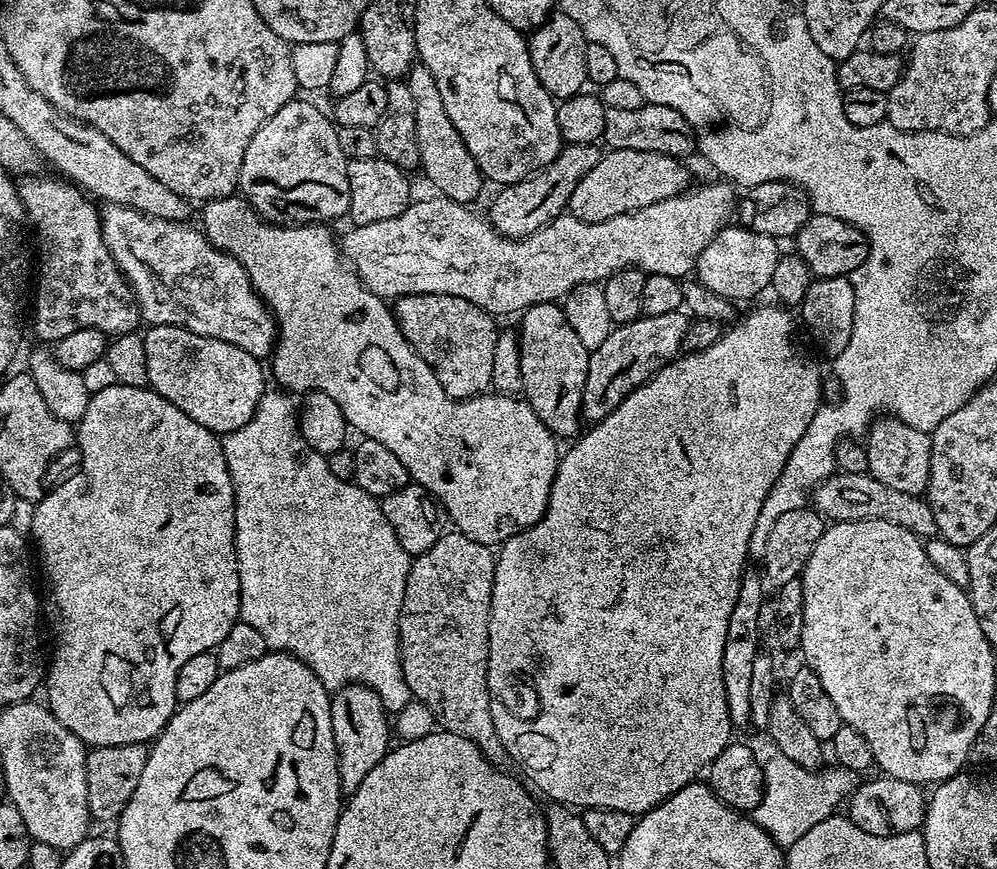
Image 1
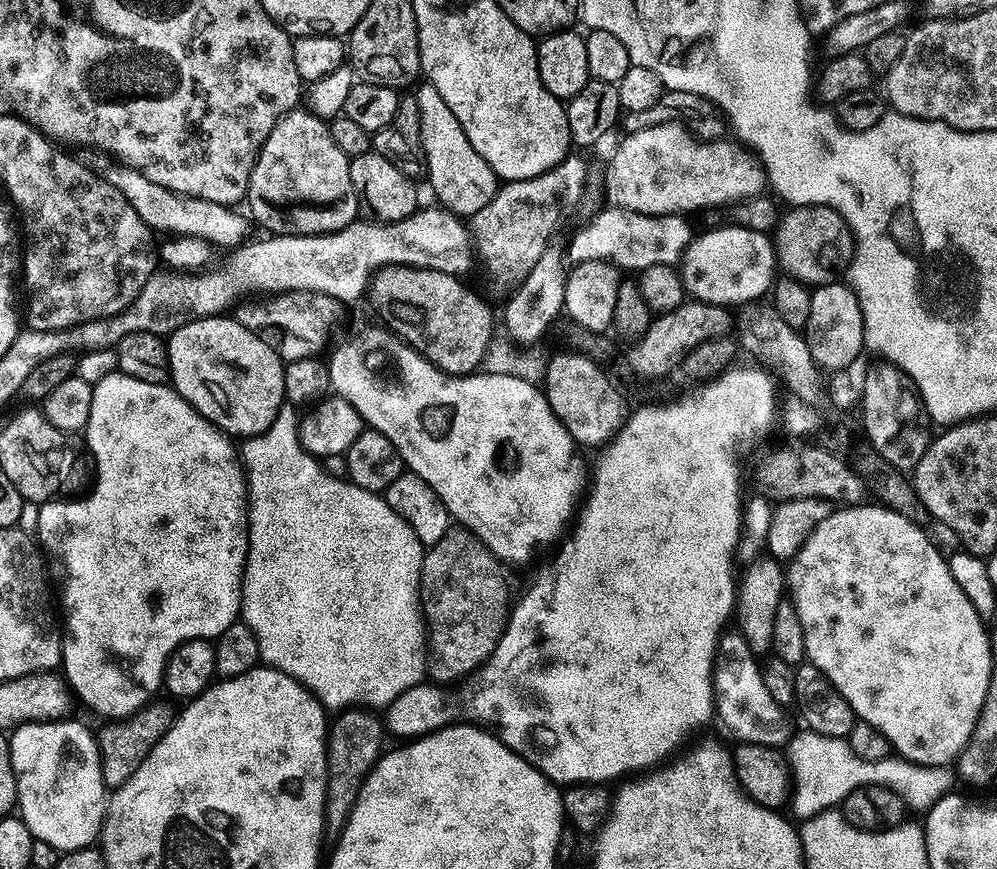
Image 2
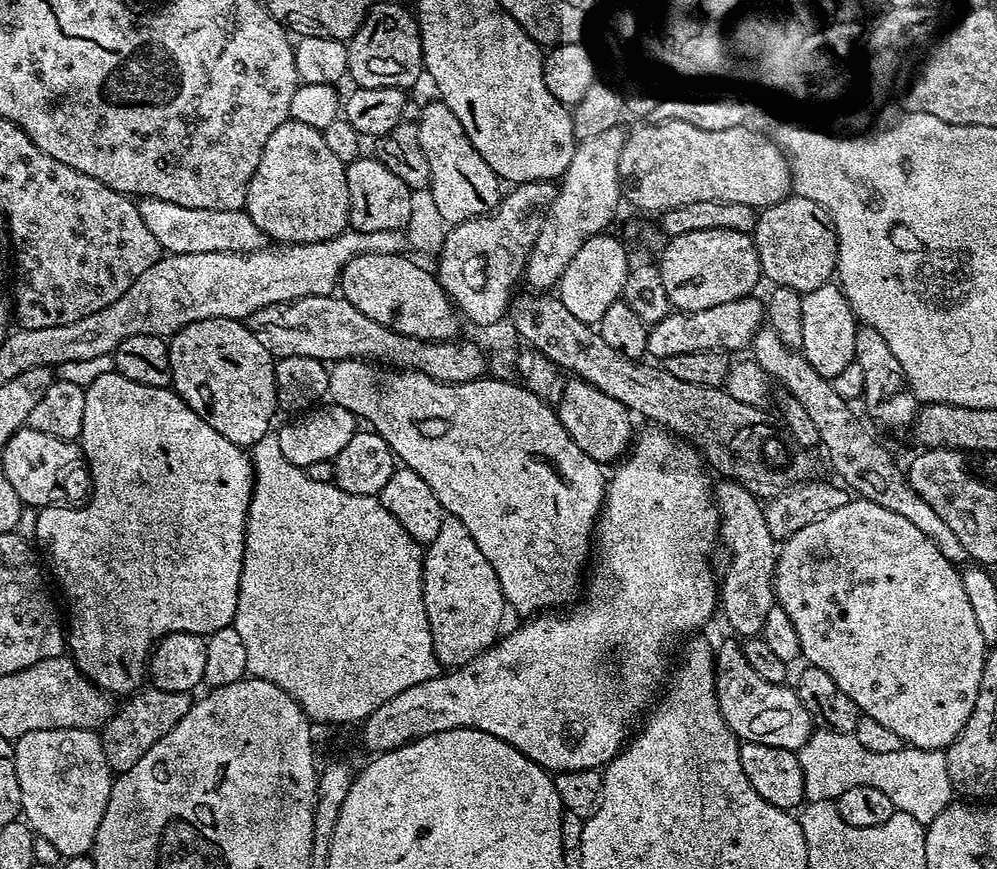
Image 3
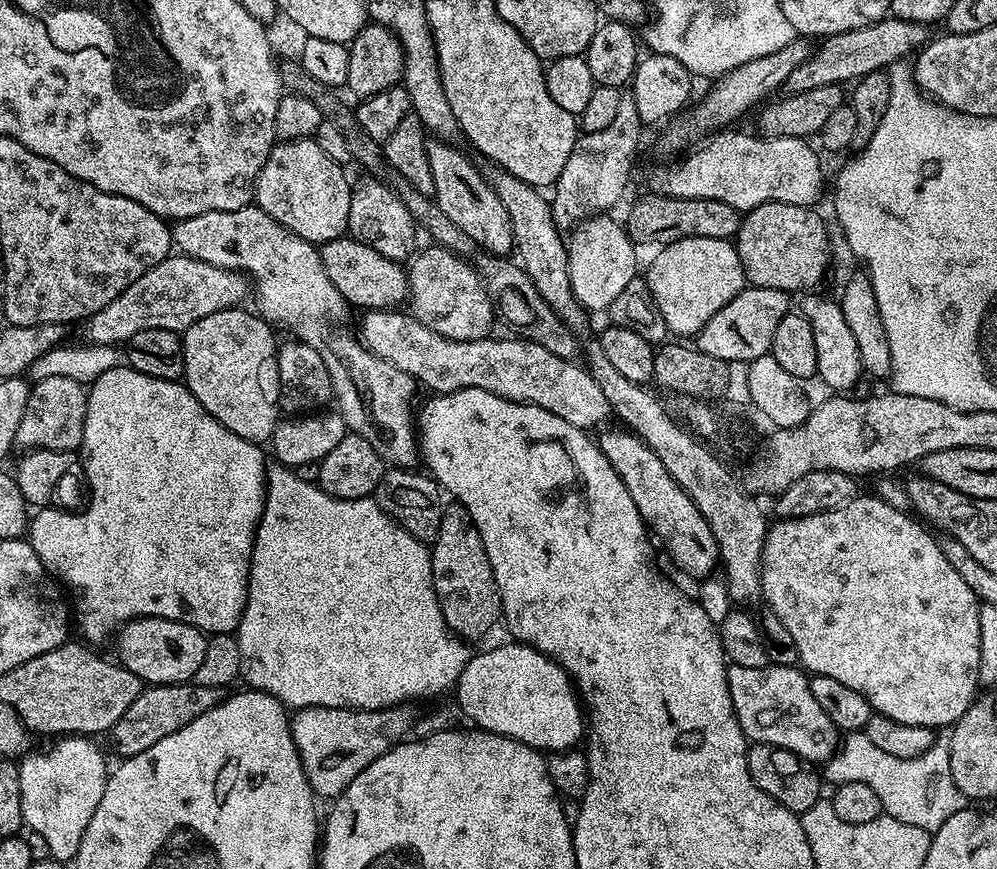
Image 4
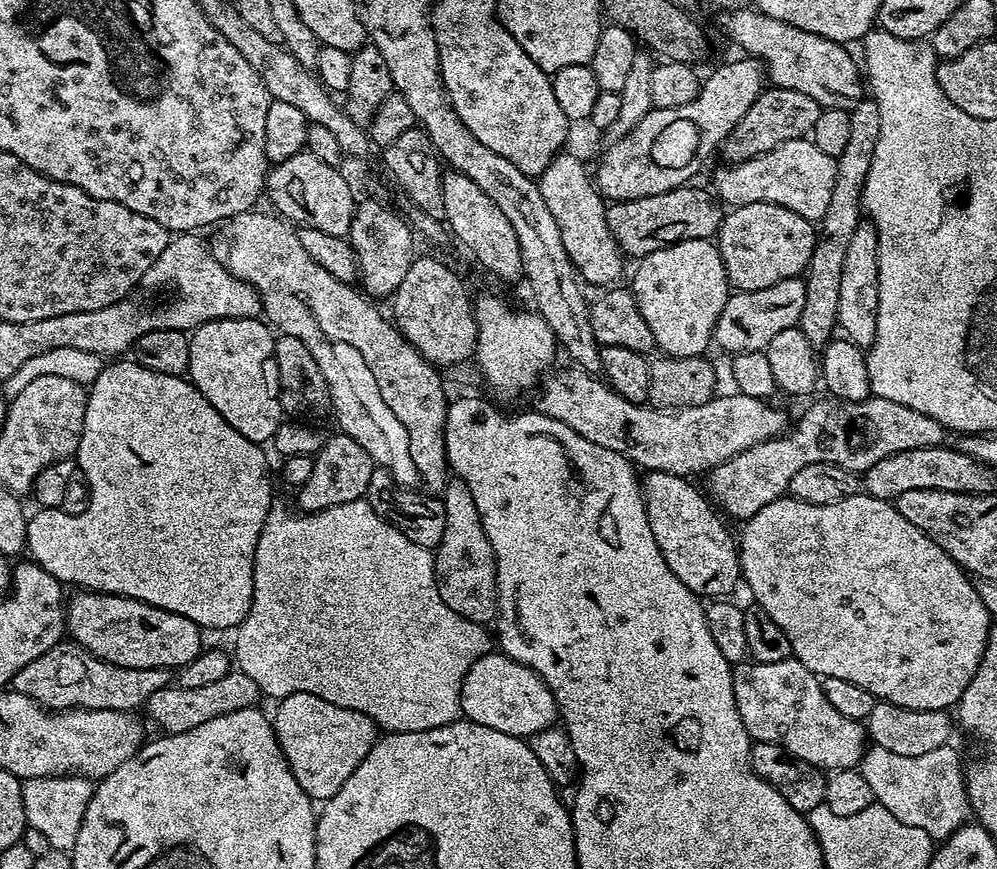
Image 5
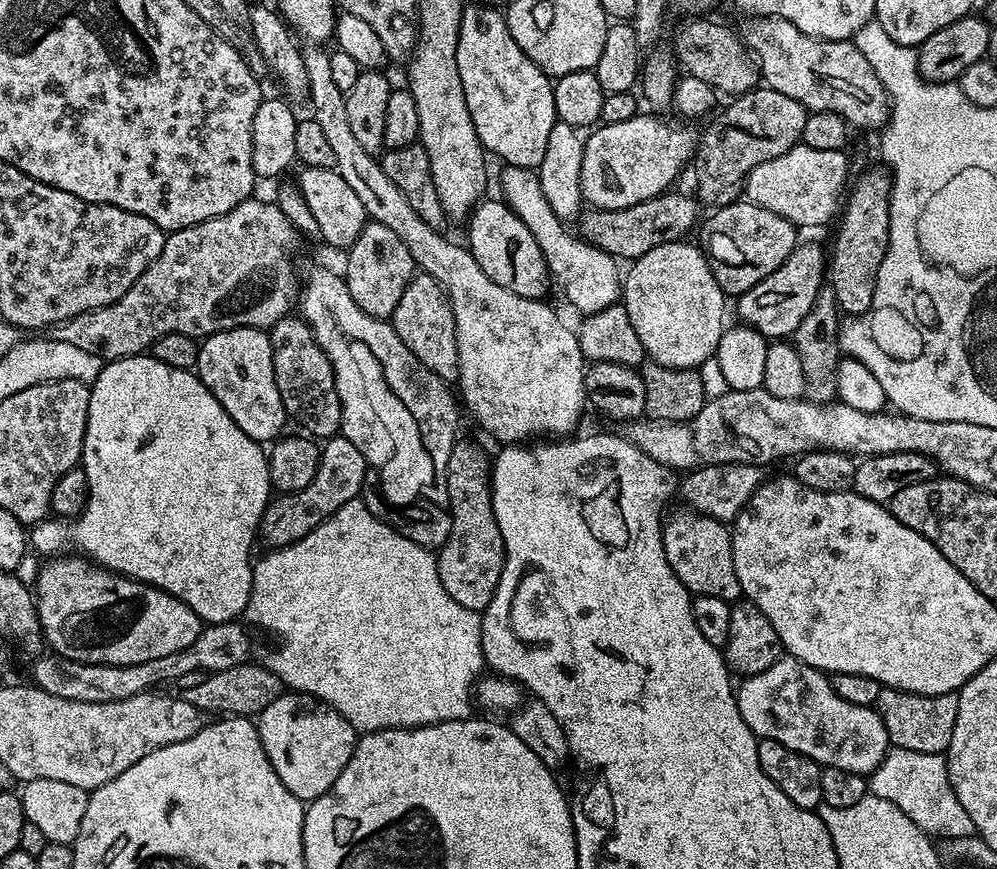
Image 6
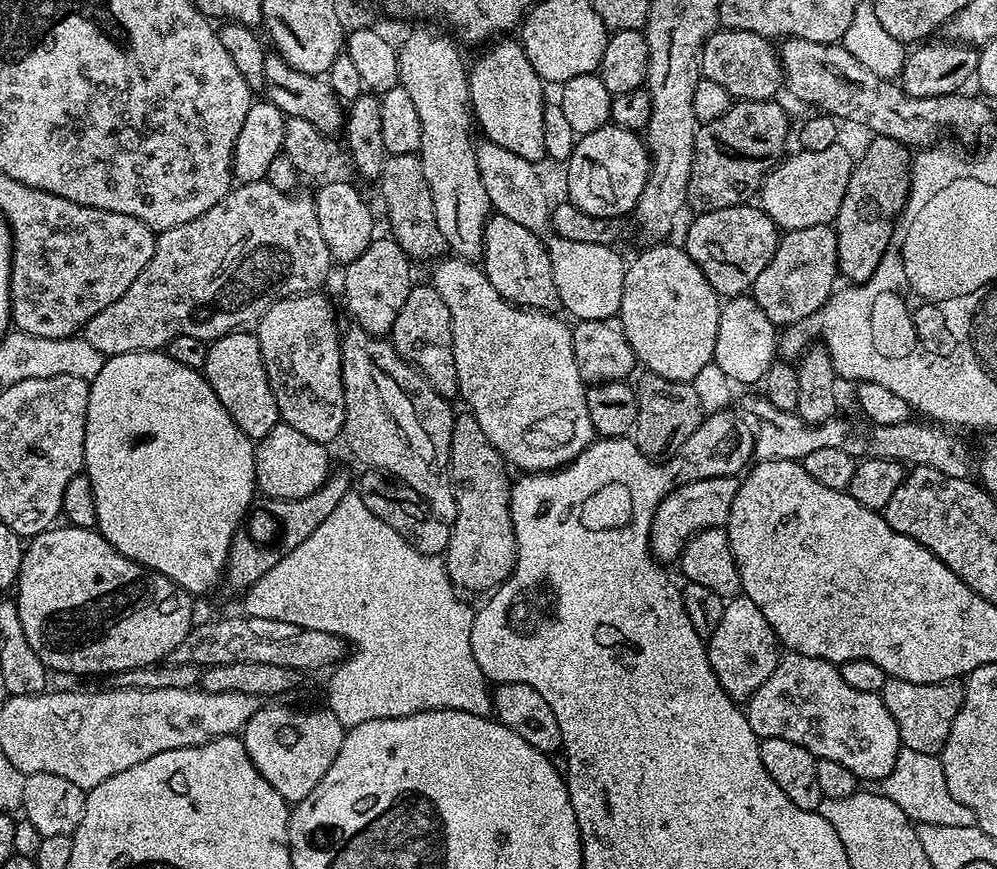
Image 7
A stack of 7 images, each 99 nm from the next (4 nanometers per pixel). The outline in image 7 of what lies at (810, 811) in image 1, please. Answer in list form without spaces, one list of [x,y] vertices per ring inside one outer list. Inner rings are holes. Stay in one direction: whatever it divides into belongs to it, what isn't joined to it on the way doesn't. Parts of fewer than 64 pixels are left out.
[[[901,747],[896,753],[894,770],[890,770],[882,781],[882,795],[890,798],[890,802],[894,802],[894,806],[898,806],[898,810],[917,825],[976,826],[974,810],[970,810],[970,806],[962,806],[962,802],[950,794],[939,755],[918,754],[918,750]]]

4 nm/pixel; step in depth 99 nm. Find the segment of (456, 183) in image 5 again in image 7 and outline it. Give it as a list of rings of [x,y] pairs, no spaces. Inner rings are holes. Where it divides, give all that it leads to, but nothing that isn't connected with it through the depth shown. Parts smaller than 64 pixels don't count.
[[[489,215],[484,227],[484,255],[482,267],[486,278],[490,278],[490,286],[502,294],[511,304],[518,304],[521,308],[534,308],[537,310],[552,310],[559,305],[558,286],[554,286],[554,270],[550,266],[548,245],[537,233],[526,230],[526,226],[513,222],[505,216]]]

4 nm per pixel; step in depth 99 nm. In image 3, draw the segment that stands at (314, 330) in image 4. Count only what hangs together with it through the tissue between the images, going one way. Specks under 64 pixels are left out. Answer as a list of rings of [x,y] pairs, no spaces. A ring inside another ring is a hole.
[[[149,196],[139,201],[138,207],[142,220],[154,238],[158,238],[161,249],[174,256],[191,252],[254,252],[266,240],[244,210],[202,210]]]

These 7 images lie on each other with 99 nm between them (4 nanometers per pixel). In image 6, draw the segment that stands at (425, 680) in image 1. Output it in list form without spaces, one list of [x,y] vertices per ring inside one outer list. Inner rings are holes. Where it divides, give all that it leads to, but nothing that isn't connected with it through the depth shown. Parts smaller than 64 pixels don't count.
[[[464,438],[457,439],[456,445],[450,450],[448,463],[448,502],[447,509],[452,517],[450,534],[446,542],[438,550],[438,574],[442,578],[442,586],[458,606],[466,606],[466,610],[483,613],[494,598],[494,590],[500,581],[504,569],[504,543],[498,530],[498,522],[492,509],[492,490],[489,484],[490,456],[487,456],[476,444]]]

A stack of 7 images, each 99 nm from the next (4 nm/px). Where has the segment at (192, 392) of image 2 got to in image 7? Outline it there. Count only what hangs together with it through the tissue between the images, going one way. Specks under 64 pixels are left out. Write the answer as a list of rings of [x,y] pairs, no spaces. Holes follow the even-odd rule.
[[[235,332],[211,341],[202,371],[204,377],[208,379],[208,385],[214,390],[214,394],[218,394],[218,402],[222,402],[222,406],[226,406],[226,414],[230,414],[230,418],[234,418],[237,426],[253,442],[266,438],[266,434],[270,434],[270,430],[274,430],[274,426],[281,423],[278,402],[274,398],[274,390],[268,381],[266,366],[262,362],[262,350],[255,332]]]

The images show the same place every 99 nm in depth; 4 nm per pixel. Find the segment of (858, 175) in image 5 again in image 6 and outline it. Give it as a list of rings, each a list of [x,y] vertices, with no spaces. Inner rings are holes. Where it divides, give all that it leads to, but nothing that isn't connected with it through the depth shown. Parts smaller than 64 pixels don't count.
[[[825,286],[820,289],[818,298],[814,298],[814,306],[810,306],[806,318],[798,322],[790,337],[790,342],[798,350],[798,358],[802,358],[802,376],[806,378],[805,400],[813,400],[816,404],[831,404],[836,400],[838,366],[842,359],[841,327],[840,305],[836,303],[834,290],[830,286]]]

